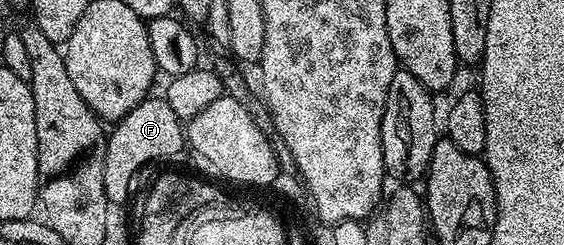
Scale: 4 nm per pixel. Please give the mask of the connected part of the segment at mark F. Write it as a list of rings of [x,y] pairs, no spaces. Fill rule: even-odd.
[[[147,96],[136,108],[124,115],[119,122],[113,123],[106,139],[104,152],[104,192],[108,202],[127,201],[130,194],[130,181],[137,176],[138,170],[149,162],[158,162],[161,158],[174,158],[187,145],[184,123],[168,108],[165,97]],[[114,130],[114,131],[112,131]]]

